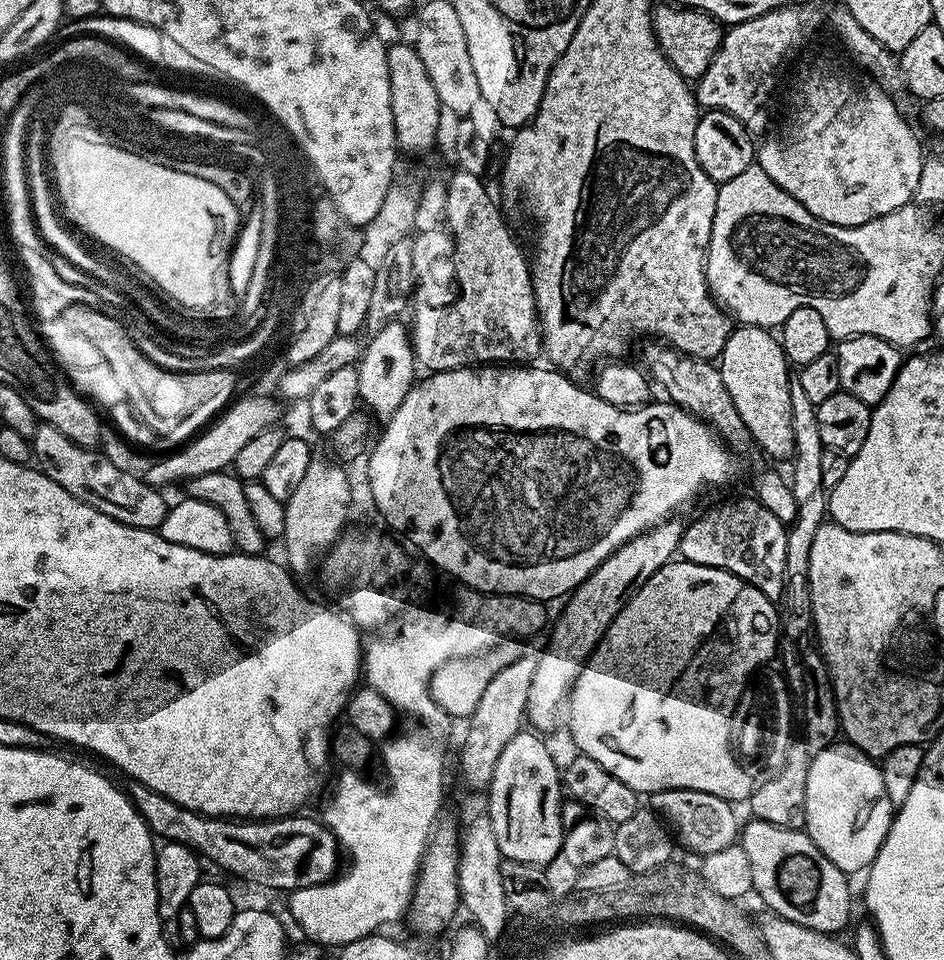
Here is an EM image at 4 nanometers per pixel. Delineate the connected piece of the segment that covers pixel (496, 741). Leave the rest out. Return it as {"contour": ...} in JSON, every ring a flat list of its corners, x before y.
{"contour":[[526,650,516,662,505,666,498,674,494,674,490,684,479,699,478,708,466,720,468,729,464,732,464,745,460,748,460,772,472,790,484,790,492,783,494,766,498,766,498,758,502,758,502,750,506,750,506,742,514,738,526,724,526,698,530,698,530,682,534,682,534,670,538,670,538,655,535,651]]}

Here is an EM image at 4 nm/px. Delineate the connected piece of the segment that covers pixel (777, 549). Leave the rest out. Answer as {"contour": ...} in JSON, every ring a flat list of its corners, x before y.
{"contour":[[755,498,728,500,708,508,693,524,689,523,680,539,679,555,698,566,726,570,754,585,770,601,779,601,786,574,788,528]]}

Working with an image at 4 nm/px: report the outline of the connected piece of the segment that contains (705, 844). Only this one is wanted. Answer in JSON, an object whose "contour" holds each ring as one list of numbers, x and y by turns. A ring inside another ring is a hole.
{"contour":[[671,788,666,791,656,791,649,795,649,809,659,816,673,830,677,843,690,851,705,856,724,850,726,846,737,841,740,834,740,821,729,801,718,798,705,791]]}

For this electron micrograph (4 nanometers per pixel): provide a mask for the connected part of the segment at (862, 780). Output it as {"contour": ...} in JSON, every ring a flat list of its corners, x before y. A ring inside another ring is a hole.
{"contour":[[840,747,823,748,809,759,803,827,808,837,818,846,818,850,822,850,822,854,826,854,826,858,830,858,834,866,838,866,846,874,863,873,874,862,890,830,894,809,886,794,886,786,882,786,879,763,859,752,857,748]]}

